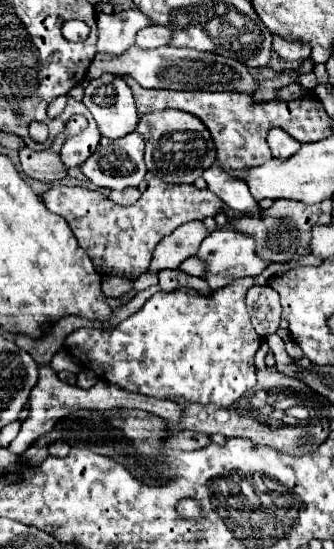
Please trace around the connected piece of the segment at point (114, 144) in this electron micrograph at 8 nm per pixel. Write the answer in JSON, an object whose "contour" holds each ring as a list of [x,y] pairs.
{"contour":[[[130,132],[130,136],[124,136],[118,140],[102,138],[94,154],[80,166],[80,170],[98,188],[124,190],[126,186],[138,186],[144,180],[146,166],[142,156],[144,156],[144,138],[138,132]]]}

